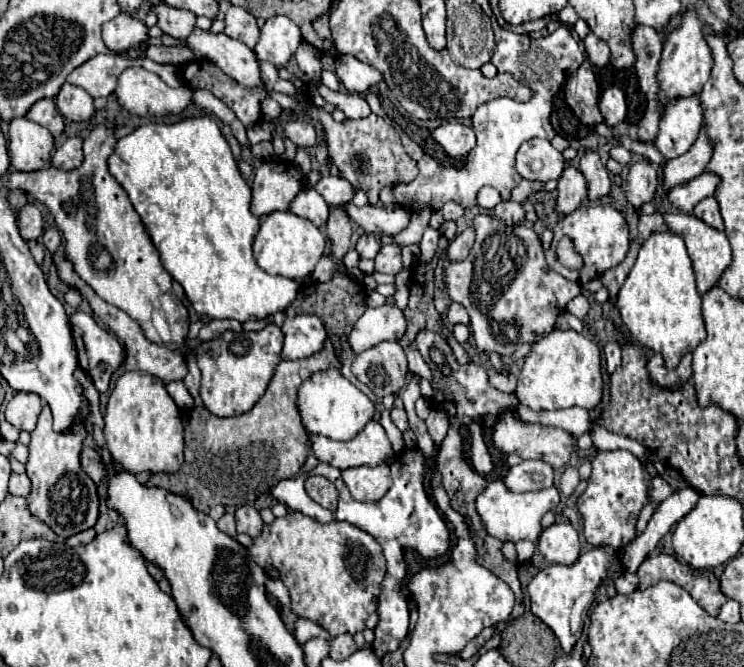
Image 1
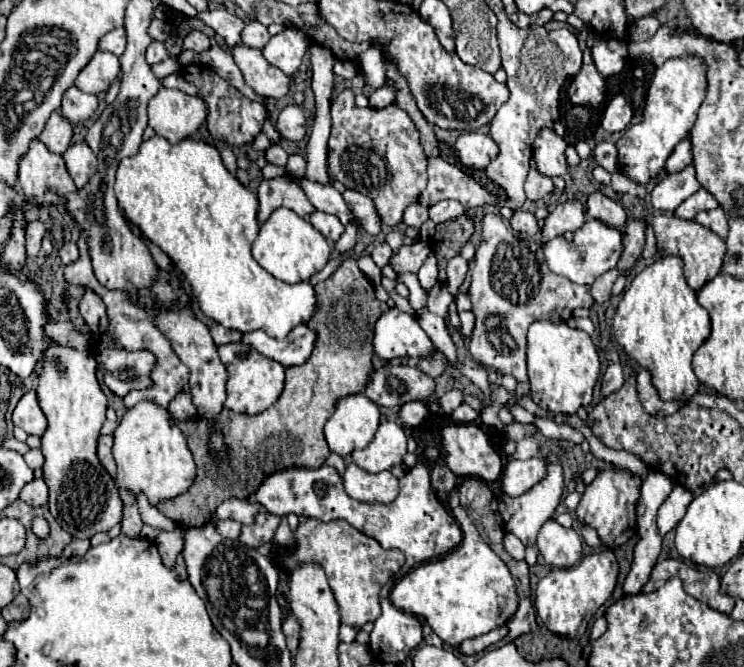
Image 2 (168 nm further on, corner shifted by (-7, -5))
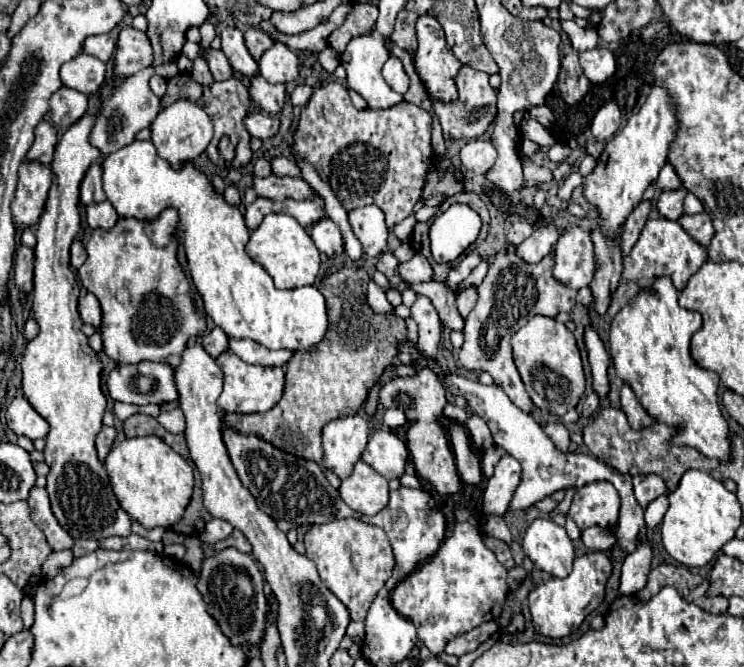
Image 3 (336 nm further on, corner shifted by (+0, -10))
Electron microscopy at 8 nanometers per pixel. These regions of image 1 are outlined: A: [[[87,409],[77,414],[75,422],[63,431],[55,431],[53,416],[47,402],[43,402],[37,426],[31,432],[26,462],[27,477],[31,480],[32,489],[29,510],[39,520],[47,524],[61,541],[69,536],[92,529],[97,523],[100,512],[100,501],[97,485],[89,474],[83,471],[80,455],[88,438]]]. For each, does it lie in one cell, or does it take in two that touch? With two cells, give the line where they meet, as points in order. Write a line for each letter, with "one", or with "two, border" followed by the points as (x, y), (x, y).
A: one

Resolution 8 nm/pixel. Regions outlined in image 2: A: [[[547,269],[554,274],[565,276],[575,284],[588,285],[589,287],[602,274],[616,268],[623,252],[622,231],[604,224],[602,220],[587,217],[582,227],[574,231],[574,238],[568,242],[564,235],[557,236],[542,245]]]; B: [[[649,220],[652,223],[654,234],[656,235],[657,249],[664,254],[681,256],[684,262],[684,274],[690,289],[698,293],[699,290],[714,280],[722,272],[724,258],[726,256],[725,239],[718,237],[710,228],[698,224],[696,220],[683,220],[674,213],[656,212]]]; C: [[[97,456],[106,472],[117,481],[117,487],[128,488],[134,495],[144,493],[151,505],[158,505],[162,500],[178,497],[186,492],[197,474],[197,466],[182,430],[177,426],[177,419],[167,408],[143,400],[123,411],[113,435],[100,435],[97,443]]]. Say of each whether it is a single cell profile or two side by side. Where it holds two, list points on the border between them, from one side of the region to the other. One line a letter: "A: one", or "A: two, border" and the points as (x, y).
A: one
B: one
C: two, border (113, 435), (111, 453), (116, 465), (116, 479)

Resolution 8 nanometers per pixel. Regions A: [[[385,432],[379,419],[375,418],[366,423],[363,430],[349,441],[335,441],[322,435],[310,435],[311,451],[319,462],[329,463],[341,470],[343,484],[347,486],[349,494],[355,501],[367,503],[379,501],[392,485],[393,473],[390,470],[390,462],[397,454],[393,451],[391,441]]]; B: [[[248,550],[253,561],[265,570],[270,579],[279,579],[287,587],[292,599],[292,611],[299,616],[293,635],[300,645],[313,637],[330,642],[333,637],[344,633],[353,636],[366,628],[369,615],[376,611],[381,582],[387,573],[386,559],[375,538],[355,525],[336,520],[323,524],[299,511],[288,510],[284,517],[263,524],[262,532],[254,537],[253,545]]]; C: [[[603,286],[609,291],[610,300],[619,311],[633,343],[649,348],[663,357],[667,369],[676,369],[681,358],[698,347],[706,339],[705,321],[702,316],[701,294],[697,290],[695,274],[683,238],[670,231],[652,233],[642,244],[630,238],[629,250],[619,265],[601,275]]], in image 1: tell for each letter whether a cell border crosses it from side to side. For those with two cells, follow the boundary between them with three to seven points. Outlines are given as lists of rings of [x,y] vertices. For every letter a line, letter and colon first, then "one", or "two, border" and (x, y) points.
A: two, border (389, 464), (352, 466), (341, 470)
B: two, border (299, 617), (304, 616), (318, 623), (332, 637)
C: two, border (640, 244), (634, 262), (618, 289), (613, 302)

